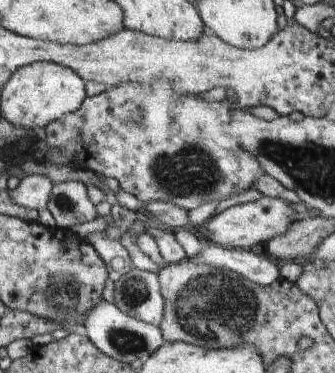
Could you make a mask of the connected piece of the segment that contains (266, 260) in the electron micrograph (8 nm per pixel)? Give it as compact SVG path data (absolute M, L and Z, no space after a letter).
M203 241L201 250L191 259L194 263L207 265L209 267L217 267L232 270L241 276L251 279L253 282L267 286L273 284L277 279L281 278L279 266L275 259L267 252L253 252L250 249L236 249L233 247L224 247L213 241Z

